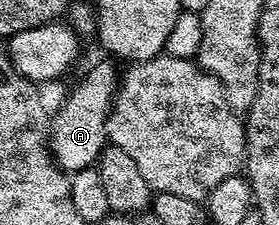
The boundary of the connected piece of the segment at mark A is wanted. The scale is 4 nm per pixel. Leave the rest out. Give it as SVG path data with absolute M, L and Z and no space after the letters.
M112 61L109 62L95 63L82 76L81 83L66 96L61 111L52 115L49 124L49 150L57 165L66 172L92 167L105 151L109 136L105 125L119 85L119 70L112 66Z

